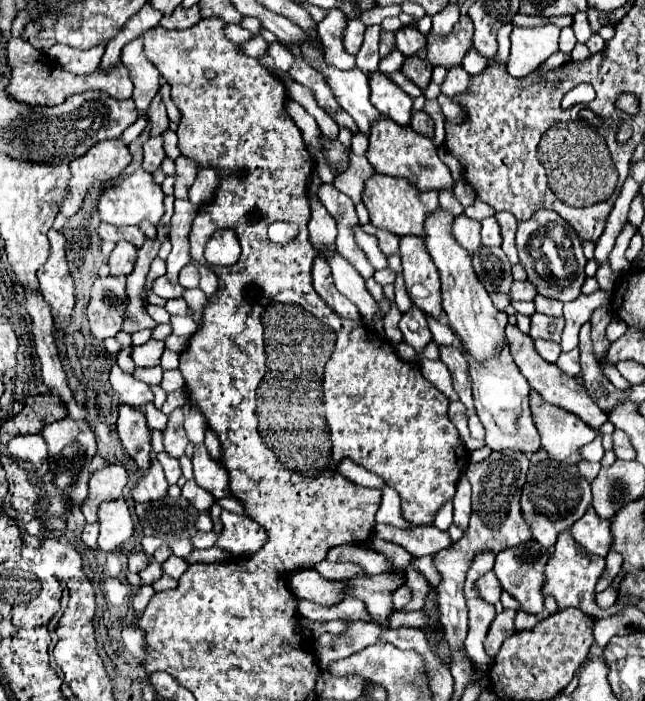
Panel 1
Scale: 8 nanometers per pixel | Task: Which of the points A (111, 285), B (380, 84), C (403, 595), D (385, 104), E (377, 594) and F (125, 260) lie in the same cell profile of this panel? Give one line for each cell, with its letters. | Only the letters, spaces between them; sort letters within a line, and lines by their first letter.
A
B D
C
E
F

